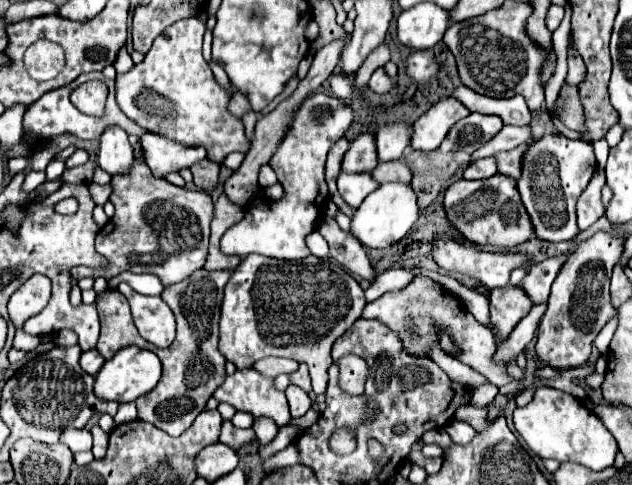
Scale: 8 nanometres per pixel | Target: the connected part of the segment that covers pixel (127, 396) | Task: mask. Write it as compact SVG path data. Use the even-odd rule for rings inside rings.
M127 346L121 348L111 360L107 360L101 368L101 372L95 376L95 384L93 384L93 392L99 400L107 400L107 402L133 402L139 396L151 392L155 388L155 384L161 378L161 362L159 358L149 352L149 350L141 350L137 346Z

